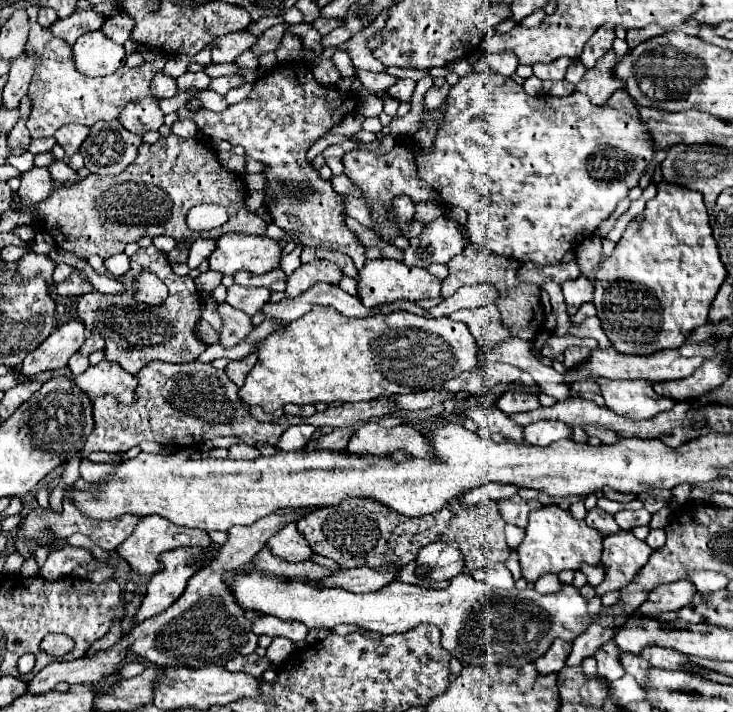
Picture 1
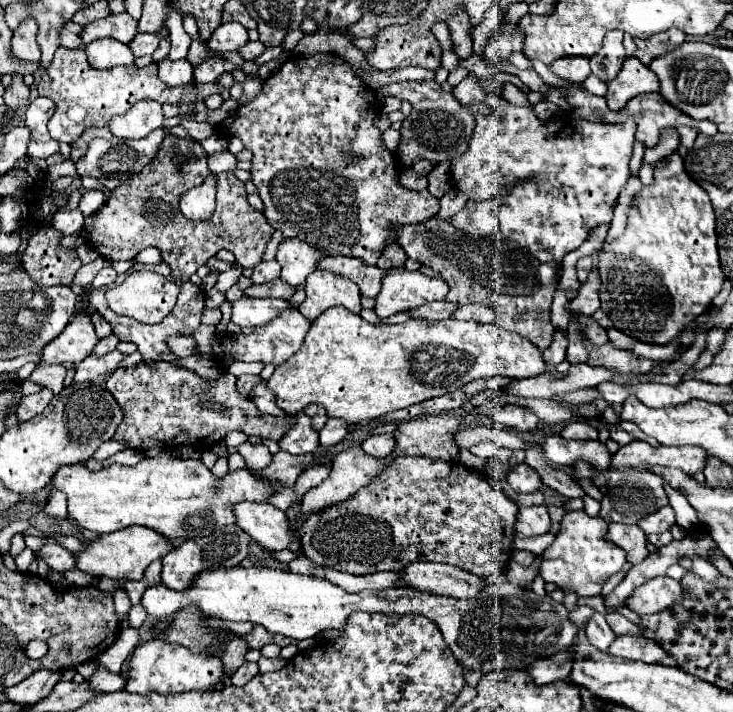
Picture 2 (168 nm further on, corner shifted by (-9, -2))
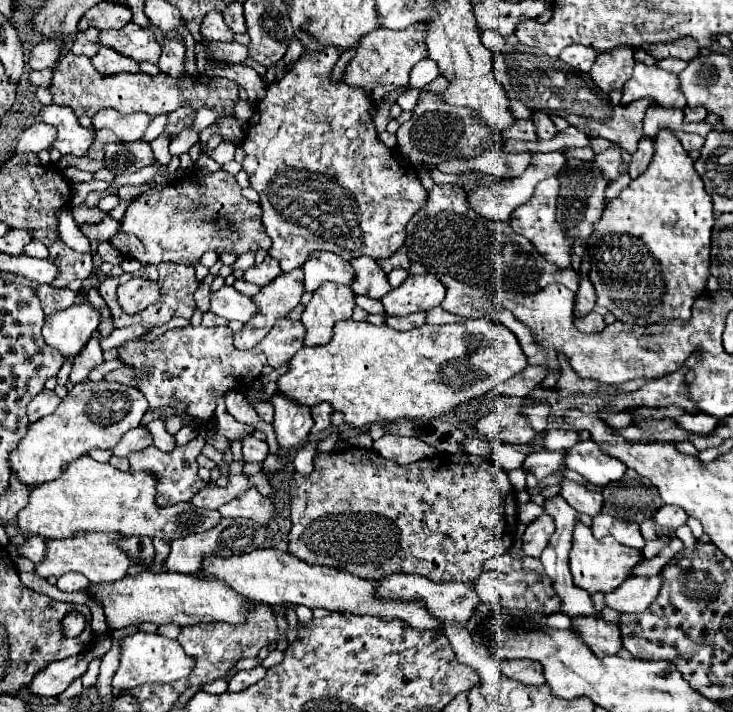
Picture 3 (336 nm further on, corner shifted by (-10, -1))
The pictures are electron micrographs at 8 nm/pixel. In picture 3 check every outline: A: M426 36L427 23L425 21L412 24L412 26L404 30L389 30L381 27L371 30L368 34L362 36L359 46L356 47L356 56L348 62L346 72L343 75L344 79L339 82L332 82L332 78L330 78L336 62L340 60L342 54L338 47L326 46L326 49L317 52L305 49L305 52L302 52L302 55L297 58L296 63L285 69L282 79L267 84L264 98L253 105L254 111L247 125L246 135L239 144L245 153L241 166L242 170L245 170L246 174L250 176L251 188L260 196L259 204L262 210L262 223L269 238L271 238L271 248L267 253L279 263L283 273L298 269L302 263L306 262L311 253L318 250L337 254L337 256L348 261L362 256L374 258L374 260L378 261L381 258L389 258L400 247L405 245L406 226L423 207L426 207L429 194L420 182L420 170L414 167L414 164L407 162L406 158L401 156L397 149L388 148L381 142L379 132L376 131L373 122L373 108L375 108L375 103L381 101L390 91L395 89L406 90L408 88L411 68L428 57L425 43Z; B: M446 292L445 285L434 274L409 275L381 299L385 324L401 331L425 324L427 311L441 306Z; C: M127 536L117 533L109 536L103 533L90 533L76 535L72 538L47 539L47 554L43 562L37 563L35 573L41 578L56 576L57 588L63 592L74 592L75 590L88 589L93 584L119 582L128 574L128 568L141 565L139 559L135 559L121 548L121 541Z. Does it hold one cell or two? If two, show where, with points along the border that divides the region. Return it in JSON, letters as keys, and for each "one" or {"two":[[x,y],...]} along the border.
{"A":{"two":[[344,78],[350,85],[362,88],[374,103]]},"B":{"two":[[426,311],[419,310],[401,316],[388,315],[386,317]]},"C":{"two":[[57,577],[66,572],[77,571],[91,584]]}}

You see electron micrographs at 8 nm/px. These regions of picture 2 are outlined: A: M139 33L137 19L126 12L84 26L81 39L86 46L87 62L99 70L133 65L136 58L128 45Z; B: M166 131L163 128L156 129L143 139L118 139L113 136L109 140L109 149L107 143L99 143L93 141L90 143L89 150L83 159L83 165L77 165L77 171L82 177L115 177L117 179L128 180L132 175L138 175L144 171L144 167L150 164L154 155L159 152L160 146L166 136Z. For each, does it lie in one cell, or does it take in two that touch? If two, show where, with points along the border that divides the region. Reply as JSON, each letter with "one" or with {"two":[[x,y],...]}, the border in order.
{"A":{"two":[[85,45],[96,38],[109,37],[123,42],[127,46]]},"B":"one"}

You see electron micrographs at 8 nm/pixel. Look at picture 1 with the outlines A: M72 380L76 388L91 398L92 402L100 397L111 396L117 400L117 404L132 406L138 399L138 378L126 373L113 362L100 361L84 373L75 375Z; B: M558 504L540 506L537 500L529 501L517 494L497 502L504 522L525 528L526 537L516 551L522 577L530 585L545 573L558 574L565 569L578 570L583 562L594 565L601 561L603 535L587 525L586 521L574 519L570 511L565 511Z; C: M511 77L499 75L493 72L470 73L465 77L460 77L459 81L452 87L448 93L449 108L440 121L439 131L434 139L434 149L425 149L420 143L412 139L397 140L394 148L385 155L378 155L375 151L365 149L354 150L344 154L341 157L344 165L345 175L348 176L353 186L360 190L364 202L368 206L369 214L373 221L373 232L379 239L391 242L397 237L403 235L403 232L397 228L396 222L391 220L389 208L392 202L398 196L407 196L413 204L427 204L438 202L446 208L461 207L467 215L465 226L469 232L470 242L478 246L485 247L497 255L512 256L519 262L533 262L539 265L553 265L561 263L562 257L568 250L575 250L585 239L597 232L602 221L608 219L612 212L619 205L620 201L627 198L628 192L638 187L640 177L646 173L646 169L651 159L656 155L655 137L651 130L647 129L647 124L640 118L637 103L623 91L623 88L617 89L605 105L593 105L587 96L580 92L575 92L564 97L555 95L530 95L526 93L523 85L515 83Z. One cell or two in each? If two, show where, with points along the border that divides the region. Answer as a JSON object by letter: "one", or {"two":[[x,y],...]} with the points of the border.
{"A":"one","B":{"two":[[540,506],[528,514],[525,528]]},"C":"one"}

